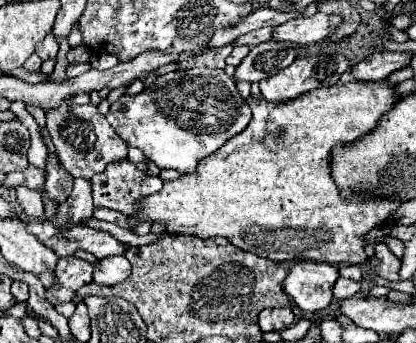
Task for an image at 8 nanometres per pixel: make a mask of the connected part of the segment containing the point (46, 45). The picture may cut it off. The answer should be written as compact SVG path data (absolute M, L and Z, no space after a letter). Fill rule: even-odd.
M51 34L37 46L37 56L41 60L49 60L49 58L55 58L57 56L57 50L59 50L59 44L55 42L55 38L51 38Z

